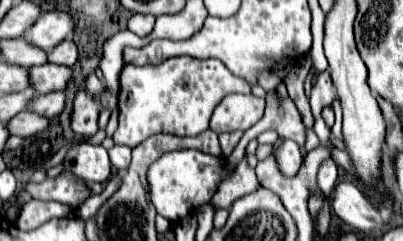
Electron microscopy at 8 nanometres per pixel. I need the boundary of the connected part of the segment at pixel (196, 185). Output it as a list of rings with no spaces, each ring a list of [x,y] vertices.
[[[196,149],[186,151],[172,151],[162,155],[158,163],[148,169],[148,187],[150,187],[150,201],[156,207],[156,213],[166,217],[170,223],[178,223],[190,210],[190,205],[196,209],[208,203],[218,191],[218,185],[228,179],[232,171],[226,169],[226,157],[206,155]]]

